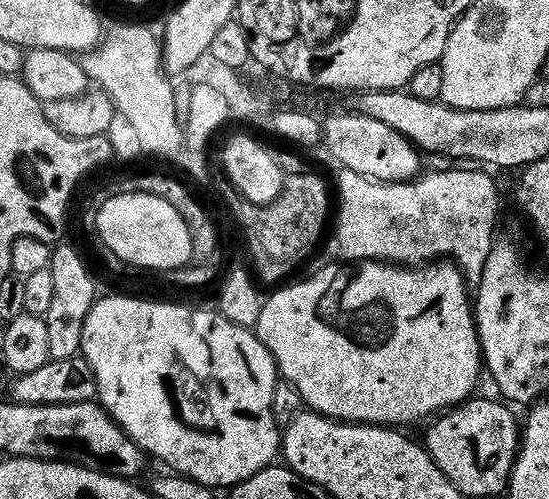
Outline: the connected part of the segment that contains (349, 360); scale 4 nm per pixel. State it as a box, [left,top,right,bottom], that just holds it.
[257,259,484,427]

